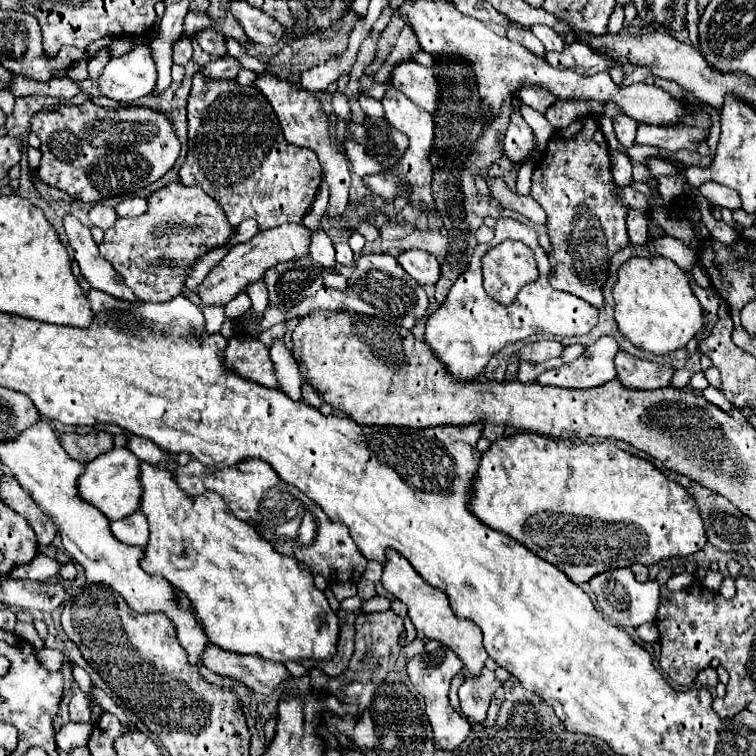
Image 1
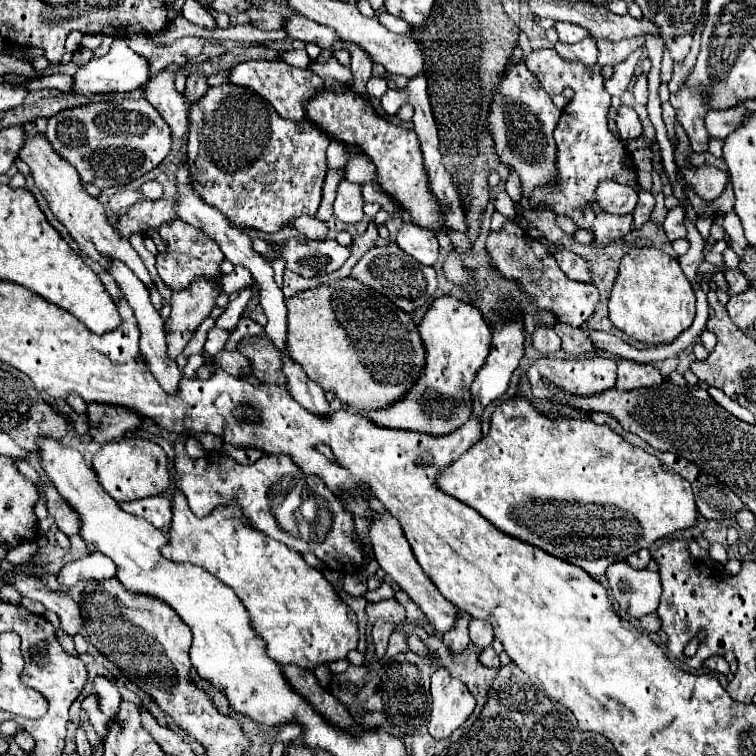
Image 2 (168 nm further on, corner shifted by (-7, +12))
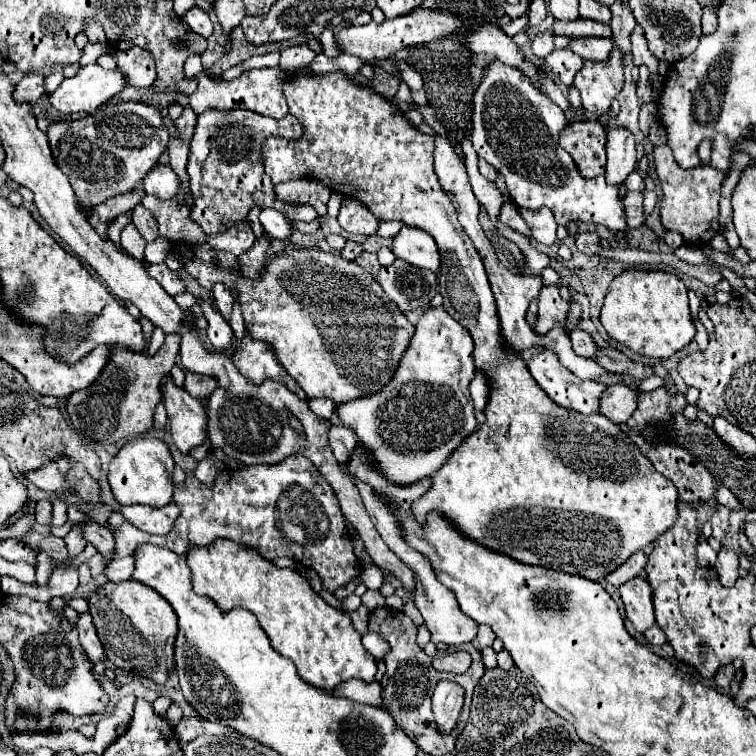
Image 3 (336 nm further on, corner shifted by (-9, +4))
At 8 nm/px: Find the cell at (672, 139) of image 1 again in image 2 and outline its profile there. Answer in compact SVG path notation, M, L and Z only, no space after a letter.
M738 104L736 108L726 108L726 110L710 110L704 118L708 136L724 140L742 122L744 112L746 108L742 104Z

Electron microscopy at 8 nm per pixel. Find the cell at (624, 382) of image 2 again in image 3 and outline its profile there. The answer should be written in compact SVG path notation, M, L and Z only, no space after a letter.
M626 384L608 386L600 396L600 412L616 424L626 422L636 410L636 390Z

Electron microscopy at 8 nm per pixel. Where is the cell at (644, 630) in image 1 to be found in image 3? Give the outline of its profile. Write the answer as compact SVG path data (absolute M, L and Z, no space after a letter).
M656 624L644 632L644 638L646 638L650 644L654 644L654 646L662 646L662 644L666 642L666 634L664 634Z

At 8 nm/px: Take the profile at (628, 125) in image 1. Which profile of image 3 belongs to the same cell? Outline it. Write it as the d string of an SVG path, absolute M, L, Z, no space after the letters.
M624 128L608 130L608 164L606 164L606 182L618 186L626 176L636 170L636 142L634 136Z

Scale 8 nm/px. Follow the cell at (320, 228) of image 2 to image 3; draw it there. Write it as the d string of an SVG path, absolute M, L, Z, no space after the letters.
M264 208L260 212L260 224L276 240L288 240L290 234L292 234L290 220L286 220L284 214L280 214L280 212L272 210L272 208Z

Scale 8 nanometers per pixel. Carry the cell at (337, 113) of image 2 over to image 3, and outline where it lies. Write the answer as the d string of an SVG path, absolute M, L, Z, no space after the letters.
M334 72L334 74L288 74L288 80L284 80L284 98L288 102L288 112L300 120L304 134L298 140L288 140L288 138L280 138L280 136L268 136L262 144L262 158L264 158L264 170L266 174L272 178L274 184L278 182L290 182L290 180L300 180L300 178L312 178L322 182L324 186L328 186L330 190L342 194L342 196L350 196L356 198L358 202L362 202L380 222L384 220L402 220L408 226L416 226L426 230L428 234L432 234L432 238L438 244L440 256L442 256L442 266L438 272L438 290L444 298L444 308L446 312L458 320L472 336L474 340L474 364L476 370L482 372L484 376L488 376L488 386L490 386L490 394L488 394L488 402L484 408L486 414L486 422L480 424L470 436L466 436L466 440L450 454L450 458L444 462L444 466L432 476L432 486L412 504L412 516L416 518L418 524L424 524L428 512L438 512L442 514L458 532L462 532L468 540L490 548L494 552L500 552L520 564L528 564L528 566L542 566L542 568L554 568L566 574L576 574L588 580L602 580L606 578L608 572L616 570L622 562L626 562L626 558L630 558L636 550L644 550L648 548L658 536L662 536L674 522L676 522L676 504L678 504L678 496L676 496L676 486L670 484L668 478L660 476L660 472L656 472L656 468L652 466L652 462L640 452L640 448L614 424L610 422L606 416L602 414L592 414L592 416L584 416L580 412L572 412L568 408L560 408L554 400L548 398L548 394L532 380L532 374L528 372L522 354L514 352L512 348L508 348L508 344L502 338L502 330L500 330L500 320L498 320L498 310L496 310L496 300L494 294L490 290L490 282L488 276L484 272L484 264L482 258L478 254L478 250L474 248L472 240L468 238L468 234L464 232L464 228L458 222L458 214L452 206L450 196L444 192L444 188L438 182L438 176L434 172L434 136L430 134L422 134L416 126L412 126L406 116L384 96L380 96L378 92L374 92L370 86L358 86L354 84L354 80L350 80L346 74L342 72Z

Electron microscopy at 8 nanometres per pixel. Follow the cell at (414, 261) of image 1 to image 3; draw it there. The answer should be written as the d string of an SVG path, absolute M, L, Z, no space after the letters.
M402 226L402 230L394 236L392 252L396 258L406 260L412 266L426 268L436 272L440 268L440 254L434 238L420 228Z

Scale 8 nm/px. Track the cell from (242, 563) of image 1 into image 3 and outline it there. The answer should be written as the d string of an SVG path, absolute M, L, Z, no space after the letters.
M216 540L216 544L210 544L208 548L190 548L186 560L192 570L194 592L212 598L222 612L230 612L236 606L250 610L258 618L262 630L268 634L272 648L296 664L298 674L304 682L328 692L332 692L334 688L338 688L342 682L350 678L374 682L374 674L378 670L376 658L364 650L360 642L360 634L354 630L350 616L328 606L296 570L276 568L270 560L262 558L256 550L248 550L232 540Z

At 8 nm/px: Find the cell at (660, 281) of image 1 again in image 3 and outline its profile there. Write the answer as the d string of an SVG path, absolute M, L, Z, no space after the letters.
M624 270L612 280L606 292L600 322L610 338L624 344L636 354L648 358L670 358L682 350L696 334L690 320L688 290L684 282L670 272L660 270Z

